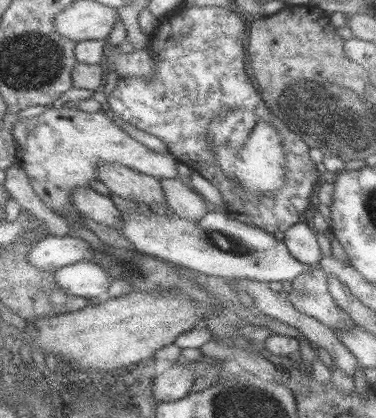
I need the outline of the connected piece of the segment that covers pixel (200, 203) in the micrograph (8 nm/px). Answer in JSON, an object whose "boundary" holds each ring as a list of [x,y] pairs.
{"boundary":[[[158,178],[168,206],[187,220],[200,221],[213,207],[190,186],[179,179]]]}

